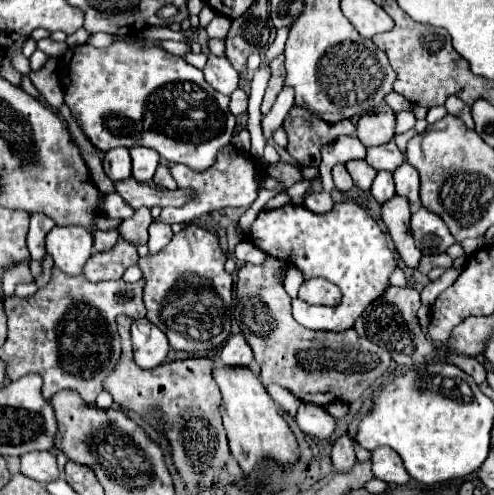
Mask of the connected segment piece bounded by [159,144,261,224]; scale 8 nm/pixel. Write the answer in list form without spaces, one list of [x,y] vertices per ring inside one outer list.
[[[227,144],[225,148],[221,148],[213,168],[207,168],[205,172],[191,170],[185,164],[173,164],[171,174],[173,174],[177,186],[193,190],[193,198],[181,208],[163,208],[159,220],[165,220],[169,224],[187,224],[203,214],[209,214],[213,210],[223,210],[227,206],[249,208],[259,194],[259,174],[261,174],[259,162],[251,154],[235,148],[233,144]]]

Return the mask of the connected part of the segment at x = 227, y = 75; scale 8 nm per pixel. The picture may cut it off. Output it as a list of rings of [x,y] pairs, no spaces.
[[[207,54],[207,64],[203,68],[205,80],[219,92],[223,94],[231,94],[237,88],[239,82],[239,74],[233,70],[231,62],[225,56],[215,56],[215,54]]]

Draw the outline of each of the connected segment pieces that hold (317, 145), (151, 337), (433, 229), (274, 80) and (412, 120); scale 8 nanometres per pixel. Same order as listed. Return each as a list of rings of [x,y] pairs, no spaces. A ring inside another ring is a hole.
[[[293,106],[283,120],[283,128],[289,136],[287,152],[303,166],[319,166],[319,150],[333,142],[341,134],[353,134],[355,124],[349,118],[343,118],[335,124],[313,116],[313,112]]]
[[[147,318],[133,320],[131,340],[133,340],[135,362],[141,368],[151,370],[165,362],[169,352],[167,336],[159,328],[155,328],[155,324],[151,324]]]
[[[421,208],[411,216],[411,232],[415,236],[415,244],[423,254],[441,254],[451,244],[455,244],[455,238],[451,236],[449,228],[445,228],[445,222],[441,216]]]
[[[277,56],[275,60],[271,60],[271,80],[269,80],[269,86],[265,90],[265,98],[263,98],[263,104],[261,104],[261,112],[267,114],[269,108],[273,106],[277,94],[283,90],[285,86],[285,56]]]
[[[411,110],[409,112],[399,112],[397,114],[397,128],[395,128],[395,132],[403,134],[403,132],[411,130],[415,126],[416,121],[417,118],[415,118],[415,114]]]

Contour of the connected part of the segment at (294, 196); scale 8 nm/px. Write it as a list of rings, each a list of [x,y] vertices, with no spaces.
[[[299,180],[299,182],[295,182],[295,184],[289,188],[291,202],[293,202],[293,204],[301,204],[301,202],[303,202],[303,196],[307,194],[309,188],[311,188],[309,180]]]

